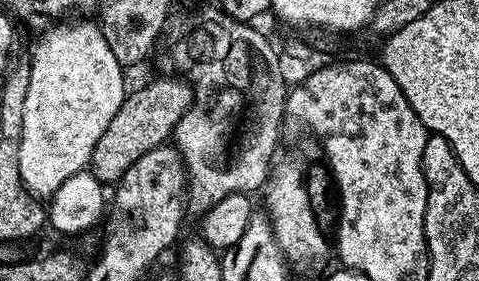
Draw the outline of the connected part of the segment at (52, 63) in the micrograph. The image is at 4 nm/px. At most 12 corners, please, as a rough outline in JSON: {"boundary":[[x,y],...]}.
{"boundary":[[48,27],[19,165],[36,198],[90,165],[123,105],[102,27]]}

